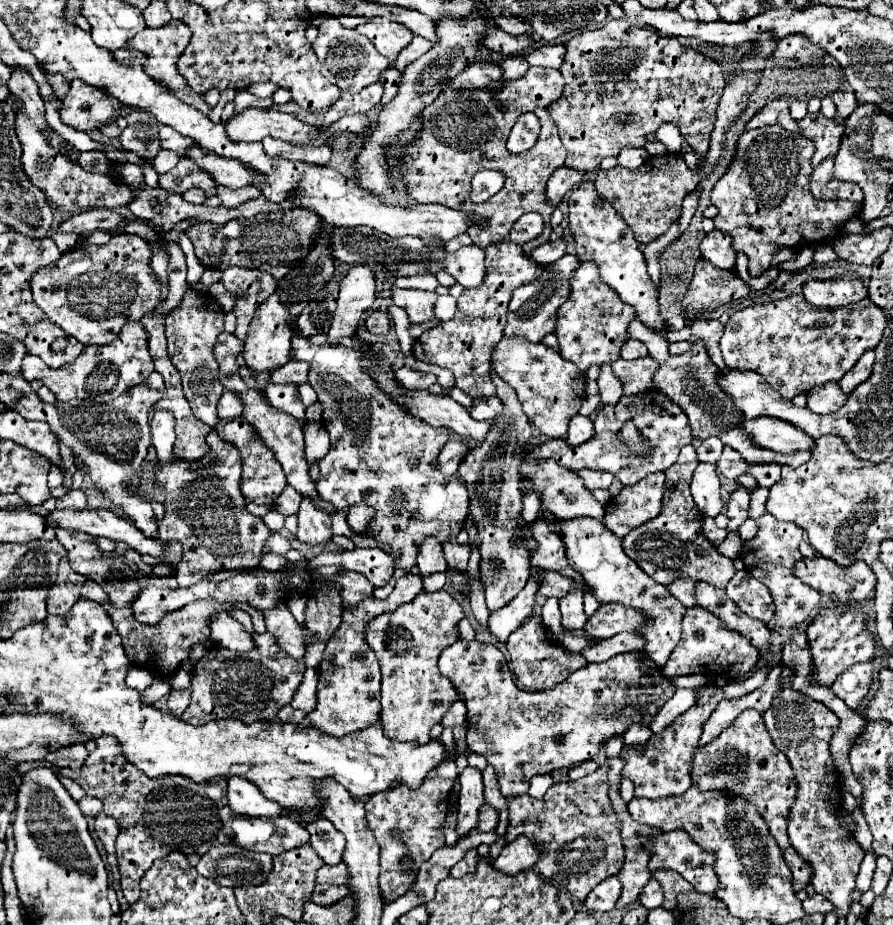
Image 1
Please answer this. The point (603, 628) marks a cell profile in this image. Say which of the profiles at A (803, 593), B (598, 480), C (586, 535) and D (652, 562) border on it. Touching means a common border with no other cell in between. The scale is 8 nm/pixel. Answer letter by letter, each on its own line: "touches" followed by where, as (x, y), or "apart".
A: apart
B: apart
C: touches (631, 607)
D: apart

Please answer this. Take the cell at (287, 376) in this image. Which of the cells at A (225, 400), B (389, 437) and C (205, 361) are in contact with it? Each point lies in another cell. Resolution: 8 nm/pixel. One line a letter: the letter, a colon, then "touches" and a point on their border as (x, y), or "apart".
A: apart
B: touches (307, 363)
C: apart

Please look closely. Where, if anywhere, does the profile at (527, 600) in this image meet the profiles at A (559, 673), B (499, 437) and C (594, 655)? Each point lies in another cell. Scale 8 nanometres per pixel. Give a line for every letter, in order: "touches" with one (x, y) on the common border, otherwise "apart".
A: touches (518, 627)
B: touches (516, 595)
C: apart

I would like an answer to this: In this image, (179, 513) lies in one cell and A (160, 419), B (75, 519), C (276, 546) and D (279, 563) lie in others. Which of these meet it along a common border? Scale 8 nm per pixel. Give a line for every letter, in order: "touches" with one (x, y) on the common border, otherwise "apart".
A: touches (167, 462)
B: touches (175, 541)
C: touches (265, 542)
D: touches (260, 560)

